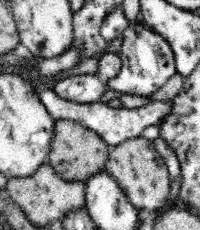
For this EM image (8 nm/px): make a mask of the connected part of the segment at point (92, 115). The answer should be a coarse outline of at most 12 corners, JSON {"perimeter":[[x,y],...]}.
{"perimeter":[[53,88],[39,98],[53,119],[75,120],[110,147],[161,124],[170,102],[113,108]]}

